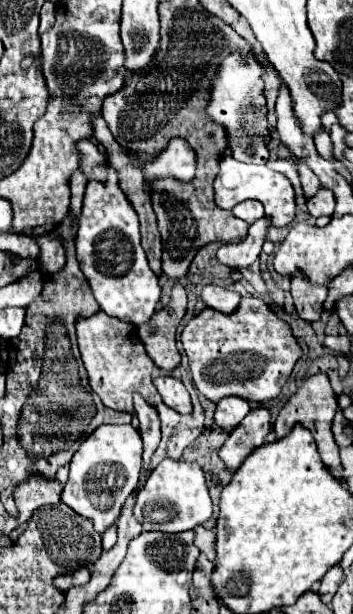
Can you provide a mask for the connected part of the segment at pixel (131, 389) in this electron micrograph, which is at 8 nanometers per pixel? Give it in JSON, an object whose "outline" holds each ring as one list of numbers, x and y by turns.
{"outline":[[103,311,91,315,89,319,77,321,77,339,81,359,85,363,89,385,101,397,101,401,117,411,133,413,133,393,141,393,151,405,161,401,153,385,153,361,147,357,143,343,139,341,137,329,133,325,123,325,117,317,111,317]]}

